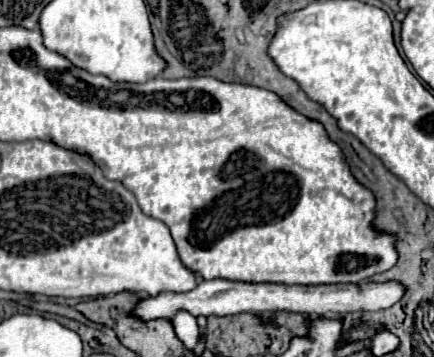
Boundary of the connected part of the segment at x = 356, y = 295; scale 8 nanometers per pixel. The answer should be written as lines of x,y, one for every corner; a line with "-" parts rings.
226,279
200,281
194,291
188,293
160,293
156,297
144,297
136,303
132,315
140,321
172,319
178,311
188,311
190,315
236,315
236,313
306,313
306,315
344,315
354,311
380,311
396,305
406,293
406,285
400,281
384,283
358,283
358,285
278,285
278,283
240,283

